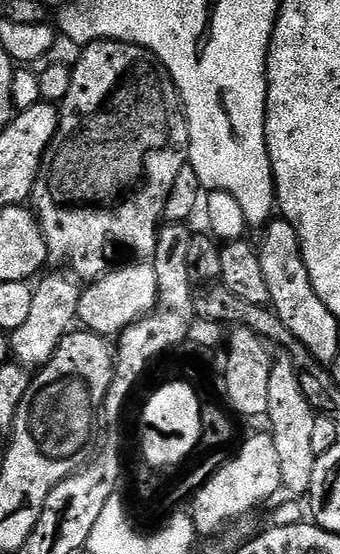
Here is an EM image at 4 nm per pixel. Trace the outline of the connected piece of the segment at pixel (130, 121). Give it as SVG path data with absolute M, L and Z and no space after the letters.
M100 39L97 43L87 44L81 51L84 52L81 53L80 60L71 68L72 80L69 92L58 103L60 124L40 162L38 177L34 181L30 207L40 223L41 233L44 234L44 244L48 246L48 259L51 262L65 263L69 267L67 270L73 276L84 281L91 281L100 278L101 275L113 270L117 265L151 260L156 251L156 242L160 236L170 189L174 189L174 180L178 178L178 173L182 173L182 169L188 163L188 119L184 116L176 83L153 51L147 51L146 48L133 43L123 43L113 39Z

